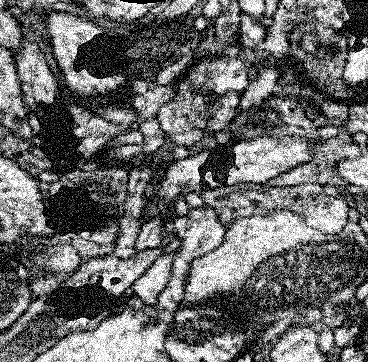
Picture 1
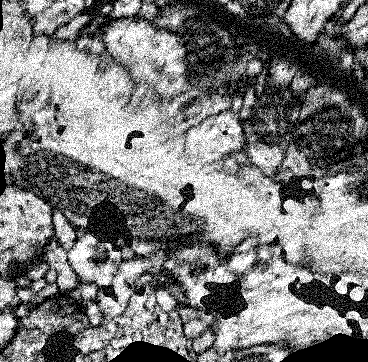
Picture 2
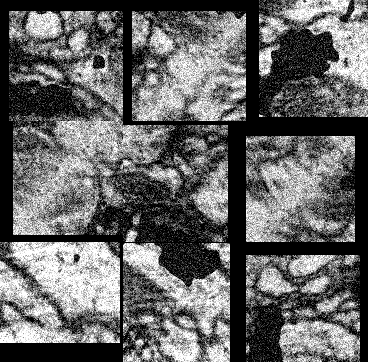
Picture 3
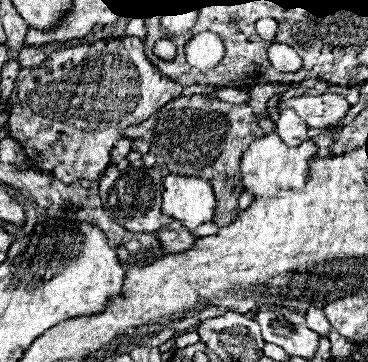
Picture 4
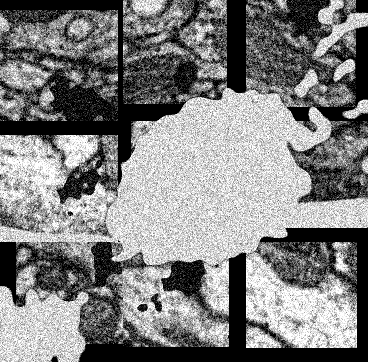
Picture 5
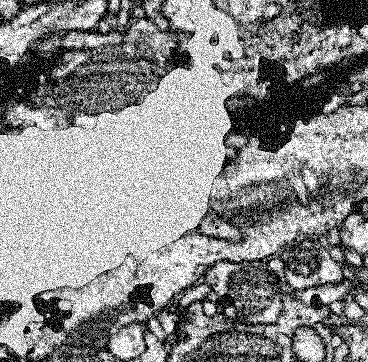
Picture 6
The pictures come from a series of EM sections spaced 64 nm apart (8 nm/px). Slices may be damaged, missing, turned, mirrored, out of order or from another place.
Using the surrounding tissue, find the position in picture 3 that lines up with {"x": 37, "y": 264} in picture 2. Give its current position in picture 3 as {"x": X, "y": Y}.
{"x": 136, "y": 71}

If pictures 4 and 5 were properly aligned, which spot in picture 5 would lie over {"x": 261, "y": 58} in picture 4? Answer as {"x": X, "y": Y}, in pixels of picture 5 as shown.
{"x": 101, "y": 32}

